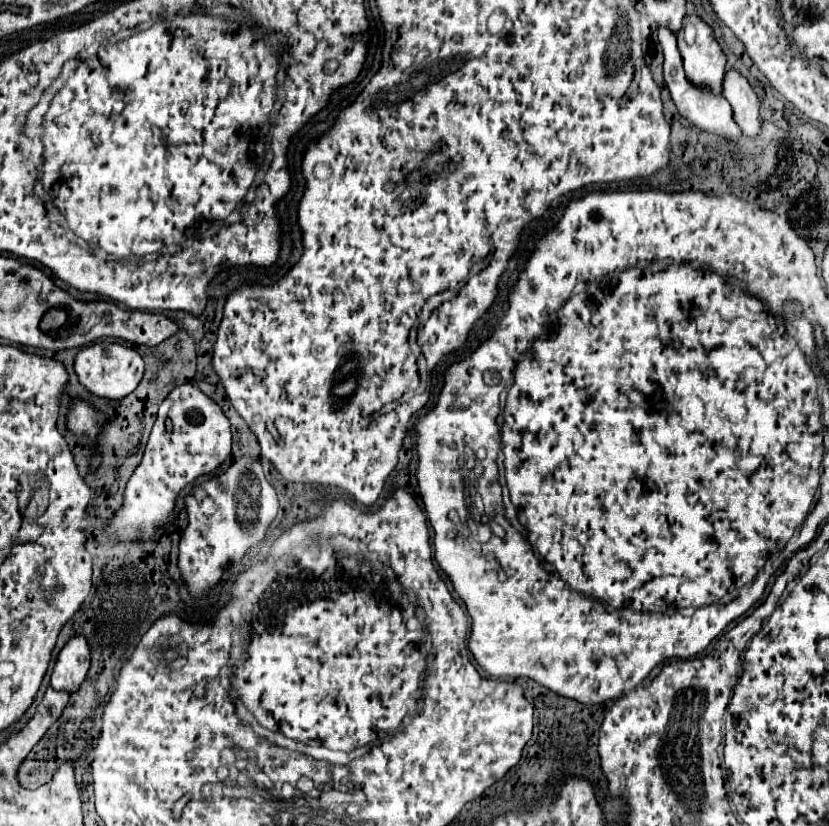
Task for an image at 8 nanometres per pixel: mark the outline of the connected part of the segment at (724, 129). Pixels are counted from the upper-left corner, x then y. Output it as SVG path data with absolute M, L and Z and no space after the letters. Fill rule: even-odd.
M660 28L658 34L660 34L660 44L664 48L664 84L670 90L670 96L672 96L678 112L686 120L696 124L700 130L714 132L724 138L738 138L742 132L738 130L738 124L732 118L732 110L730 110L730 104L726 102L726 98L722 98L722 94L710 94L710 90L706 90L706 86L694 86L684 74L682 56L676 48L676 34L666 28Z

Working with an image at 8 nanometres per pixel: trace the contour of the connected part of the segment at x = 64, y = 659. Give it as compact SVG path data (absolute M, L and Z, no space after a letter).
M74 634L64 648L60 650L54 672L52 672L52 688L68 690L70 694L80 688L90 668L90 648L82 634Z

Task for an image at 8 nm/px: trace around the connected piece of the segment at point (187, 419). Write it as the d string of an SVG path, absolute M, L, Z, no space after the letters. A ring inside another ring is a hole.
M182 384L174 388L160 404L144 458L126 486L124 508L116 512L108 532L116 532L122 540L134 540L136 536L152 536L160 524L170 524L178 492L198 476L214 472L231 456L231 447L231 425L222 408L198 386Z

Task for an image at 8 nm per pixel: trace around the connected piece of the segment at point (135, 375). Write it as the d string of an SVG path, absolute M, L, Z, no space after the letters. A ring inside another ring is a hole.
M96 342L90 346L84 346L76 358L74 358L74 372L78 374L78 380L82 386L86 386L94 396L120 400L136 390L136 386L142 380L144 374L144 360L142 356L128 346L116 344L116 342Z

